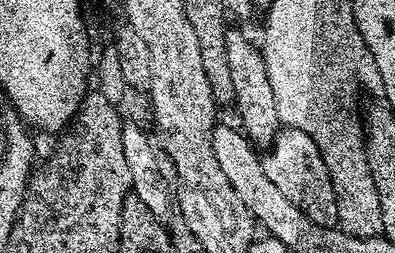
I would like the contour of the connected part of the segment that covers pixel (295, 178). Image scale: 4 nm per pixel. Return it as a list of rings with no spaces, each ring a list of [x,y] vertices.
[[[282,127],[272,146],[261,156],[263,174],[290,202],[295,202],[313,224],[334,227],[337,224],[337,199],[331,182],[331,174],[319,154],[319,146],[303,130]]]

